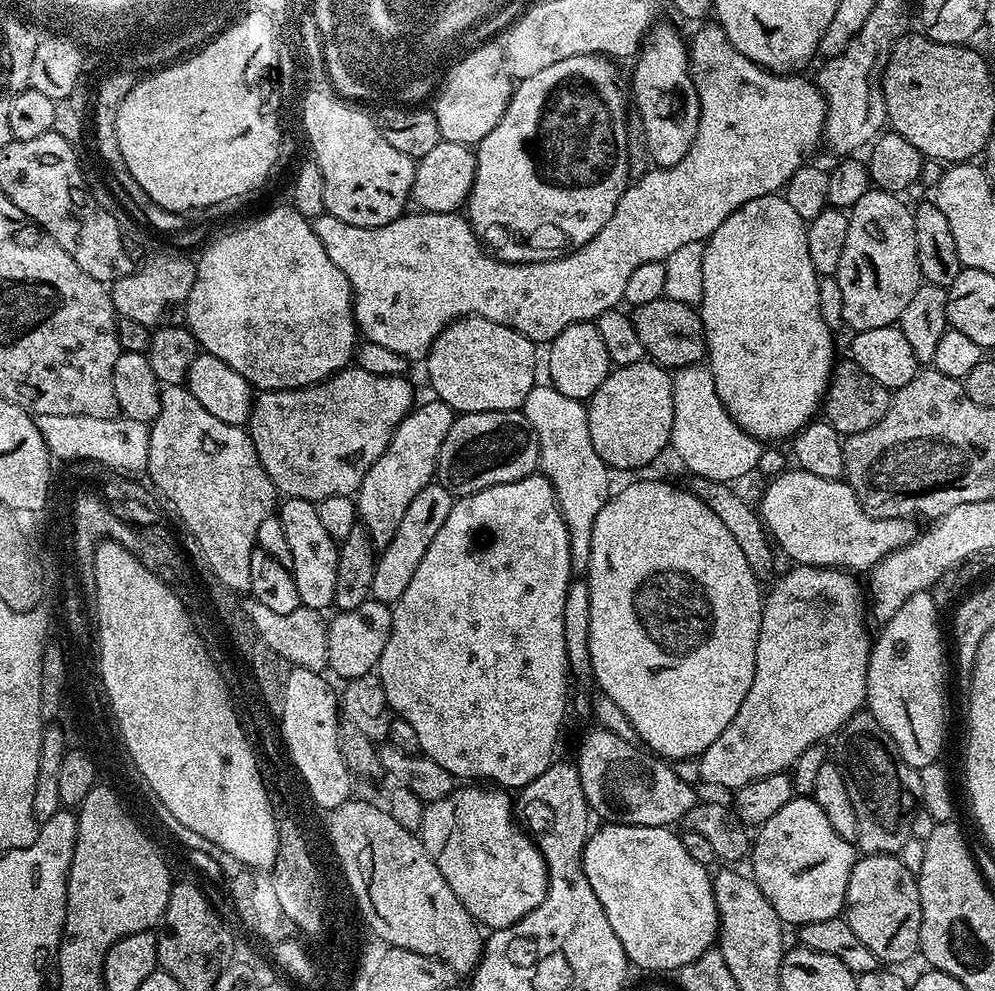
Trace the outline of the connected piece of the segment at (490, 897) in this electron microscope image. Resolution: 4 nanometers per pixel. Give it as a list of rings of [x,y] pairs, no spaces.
[[[460,786],[448,796],[425,803],[418,835],[424,849],[434,858],[442,878],[466,906],[477,925],[488,930],[505,928],[530,914],[548,893],[548,863],[536,848],[536,841],[522,827],[514,811],[514,800],[507,791],[496,786]]]

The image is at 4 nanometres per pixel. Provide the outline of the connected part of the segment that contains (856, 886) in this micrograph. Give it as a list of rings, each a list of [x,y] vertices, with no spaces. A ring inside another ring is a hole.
[[[861,855],[850,870],[844,906],[850,930],[858,934],[884,966],[900,966],[920,951],[922,934],[922,898],[918,894],[917,875],[900,861],[899,855]]]

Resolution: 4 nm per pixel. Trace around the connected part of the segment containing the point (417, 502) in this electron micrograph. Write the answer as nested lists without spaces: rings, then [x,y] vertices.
[[[439,482],[427,484],[425,488],[418,490],[414,502],[410,502],[402,523],[394,533],[394,538],[390,538],[388,545],[376,557],[371,599],[394,606],[398,598],[402,598],[406,586],[410,586],[410,578],[414,578],[414,570],[418,570],[422,558],[426,558],[426,550],[430,550],[430,542],[434,542],[438,530],[442,530],[442,522],[446,522],[446,514],[450,514],[453,503],[453,493]]]

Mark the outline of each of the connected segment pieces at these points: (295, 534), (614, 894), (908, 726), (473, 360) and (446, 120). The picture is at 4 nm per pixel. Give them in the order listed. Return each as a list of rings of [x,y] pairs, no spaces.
[[[287,497],[279,505],[278,519],[282,522],[286,543],[290,545],[292,577],[294,586],[298,586],[298,598],[301,605],[319,610],[331,609],[334,605],[334,582],[338,582],[340,549],[337,541],[332,540],[330,534],[326,534],[326,530],[322,527],[322,522],[318,519],[316,504],[311,500]]]
[[[617,822],[604,824],[588,837],[584,848],[584,873],[614,926],[614,934],[622,942],[629,961],[652,972],[672,972],[697,960],[717,943],[720,931],[720,914],[716,909],[716,894],[712,889],[712,876],[703,864],[694,862],[686,854],[686,846],[671,827],[634,826]]]
[[[931,591],[906,598],[906,602],[898,606],[898,614],[883,621],[881,628],[884,629],[877,636],[875,633],[868,659],[867,711],[872,713],[878,726],[890,734],[904,761],[917,770],[937,763],[944,748],[944,636],[940,633],[940,616],[941,609],[937,608]]]
[[[461,316],[449,328],[443,328],[428,351],[428,380],[432,383],[435,399],[446,402],[453,412],[515,412],[523,409],[526,394],[538,383],[536,377],[537,345],[527,340],[518,330],[490,322],[485,316]]]
[[[489,42],[474,48],[471,57],[457,64],[449,76],[443,77],[443,83],[438,88],[434,111],[441,140],[469,146],[479,144],[486,134],[490,134],[490,130],[494,130],[494,126],[498,126],[512,97],[513,87],[514,77],[508,71],[501,45]]]

